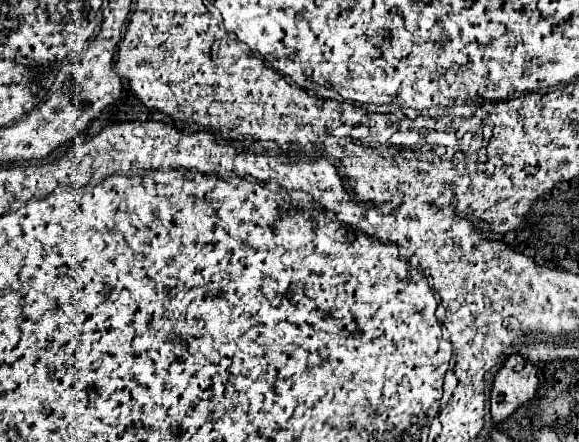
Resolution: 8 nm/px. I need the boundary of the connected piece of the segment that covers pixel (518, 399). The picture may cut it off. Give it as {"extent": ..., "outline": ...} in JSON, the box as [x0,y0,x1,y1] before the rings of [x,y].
{"extent":[490,354,538,424],"outline":[[[520,354],[510,356],[494,378],[490,392],[490,412],[496,424],[502,424],[512,416],[520,406],[532,400],[538,392],[538,374],[536,366],[524,360]]]}

